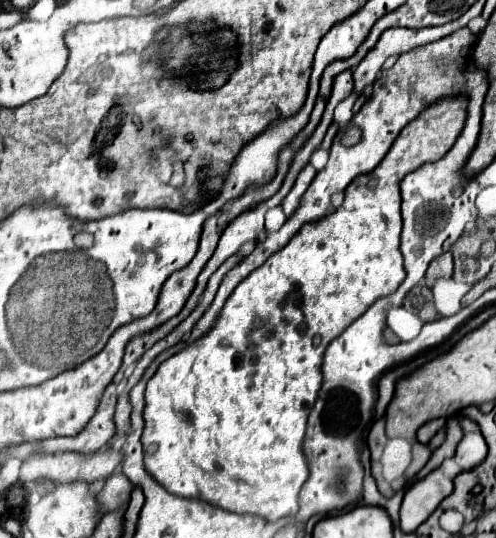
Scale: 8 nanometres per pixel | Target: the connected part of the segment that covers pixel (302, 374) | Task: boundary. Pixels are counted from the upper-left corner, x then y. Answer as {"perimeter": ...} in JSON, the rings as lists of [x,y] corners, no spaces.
{"perimeter":[[[450,95],[446,99],[438,99],[426,111],[422,111],[416,119],[412,119],[400,131],[400,135],[392,143],[390,151],[382,159],[382,163],[374,171],[370,171],[366,175],[358,175],[358,179],[354,179],[346,187],[346,197],[344,197],[344,203],[342,203],[340,209],[336,209],[332,215],[322,217],[318,223],[306,223],[286,243],[286,247],[282,247],[278,253],[274,253],[262,267],[252,271],[234,289],[234,293],[226,301],[226,305],[224,305],[218,321],[214,323],[214,327],[202,339],[194,341],[186,349],[182,349],[180,353],[170,357],[166,363],[162,363],[162,367],[156,371],[154,379],[148,381],[148,387],[146,387],[146,413],[144,413],[146,427],[144,427],[144,435],[142,435],[144,465],[146,465],[148,473],[160,485],[164,485],[170,493],[180,495],[180,497],[202,499],[202,501],[218,505],[218,507],[222,507],[226,511],[258,515],[258,517],[264,517],[268,521],[278,521],[282,517],[294,517],[296,515],[296,511],[298,511],[298,493],[300,493],[302,485],[308,479],[308,465],[306,465],[306,457],[304,457],[304,451],[302,451],[302,441],[304,441],[304,433],[306,433],[308,413],[314,407],[318,389],[322,385],[322,373],[320,373],[322,355],[324,355],[324,351],[326,351],[326,347],[328,347],[328,343],[332,339],[336,339],[350,323],[354,323],[378,297],[394,293],[398,289],[398,285],[402,283],[402,279],[406,277],[404,265],[402,265],[402,253],[400,253],[400,231],[402,231],[400,181],[408,173],[422,167],[424,163],[432,163],[432,161],[442,159],[452,149],[452,145],[456,143],[456,139],[462,133],[462,127],[466,123],[466,107],[468,107],[468,101],[466,101],[464,95]]]}

